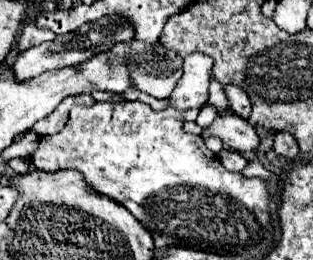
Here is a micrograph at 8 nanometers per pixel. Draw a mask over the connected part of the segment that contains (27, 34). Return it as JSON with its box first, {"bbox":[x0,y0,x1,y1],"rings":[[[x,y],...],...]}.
{"bbox":[17,18,55,52],"rings":[[[27,18],[25,20],[25,26],[21,30],[21,38],[17,42],[17,50],[19,52],[25,52],[27,48],[33,48],[33,46],[39,46],[47,40],[53,40],[55,34],[49,32],[49,30],[41,30],[37,28],[37,18]]]}

